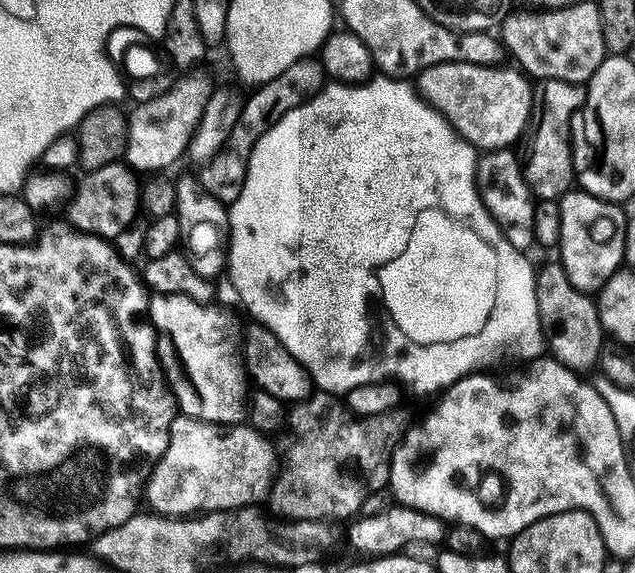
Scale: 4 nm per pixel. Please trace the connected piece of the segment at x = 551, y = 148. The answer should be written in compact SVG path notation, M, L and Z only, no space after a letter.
M549 78L537 81L532 88L532 111L528 114L528 124L522 135L522 165L524 168L524 179L528 185L529 191L540 200L558 200L561 195L568 193L574 182L574 170L572 174L572 117L577 117L578 111L584 105L585 87L578 82L567 82L566 80L550 80Z

